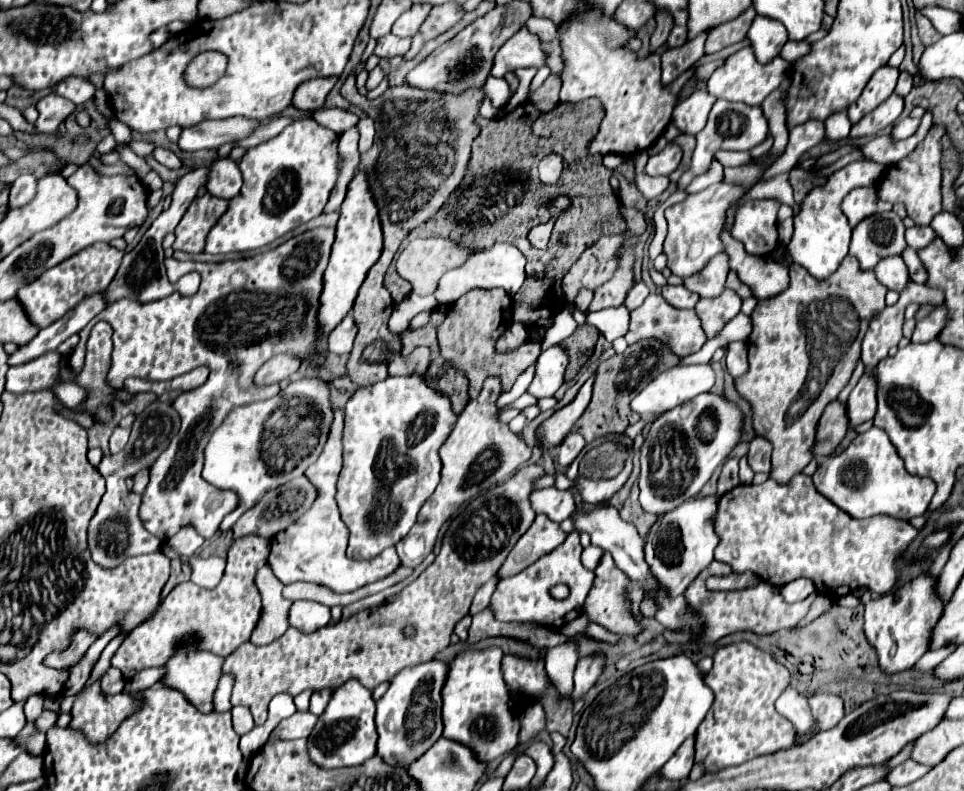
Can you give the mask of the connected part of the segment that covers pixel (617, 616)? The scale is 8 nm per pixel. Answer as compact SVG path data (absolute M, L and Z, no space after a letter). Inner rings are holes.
M604 552L598 568L596 568L596 578L594 584L586 596L582 614L588 616L590 622L596 622L600 626L604 626L606 630L614 632L614 634L636 634L640 632L640 624L632 618L630 614L630 606L626 600L626 592L628 592L628 576L624 576L624 572L620 572L612 560L612 556L608 552Z

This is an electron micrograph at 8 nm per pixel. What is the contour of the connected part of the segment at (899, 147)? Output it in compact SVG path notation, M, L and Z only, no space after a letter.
M926 112L922 116L920 128L906 140L894 140L890 134L878 134L874 138L870 138L870 142L866 146L862 146L862 152L868 160L872 162L886 162L886 164L896 164L900 162L904 156L908 156L930 132L934 124L933 116L930 112Z

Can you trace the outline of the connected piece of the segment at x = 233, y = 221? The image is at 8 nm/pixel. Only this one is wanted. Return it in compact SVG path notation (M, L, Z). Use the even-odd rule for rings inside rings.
M314 118L292 122L278 136L248 148L238 162L244 186L240 194L230 200L224 216L220 216L208 232L204 252L228 254L258 250L320 216L340 176L340 162L338 134L318 124Z

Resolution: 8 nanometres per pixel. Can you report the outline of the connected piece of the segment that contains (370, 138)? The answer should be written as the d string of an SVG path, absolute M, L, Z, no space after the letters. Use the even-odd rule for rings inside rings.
M360 120L358 122L360 128L360 152L370 150L372 142L374 142L374 120Z

